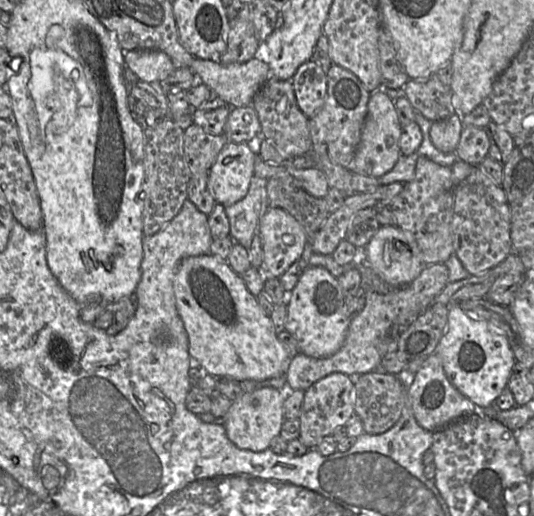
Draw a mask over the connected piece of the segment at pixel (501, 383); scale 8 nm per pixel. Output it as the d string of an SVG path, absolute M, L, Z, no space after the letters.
M459 304L449 306L445 332L434 353L442 360L443 369L454 387L470 399L476 408L491 408L507 387L516 363L505 332L495 324L467 314Z

